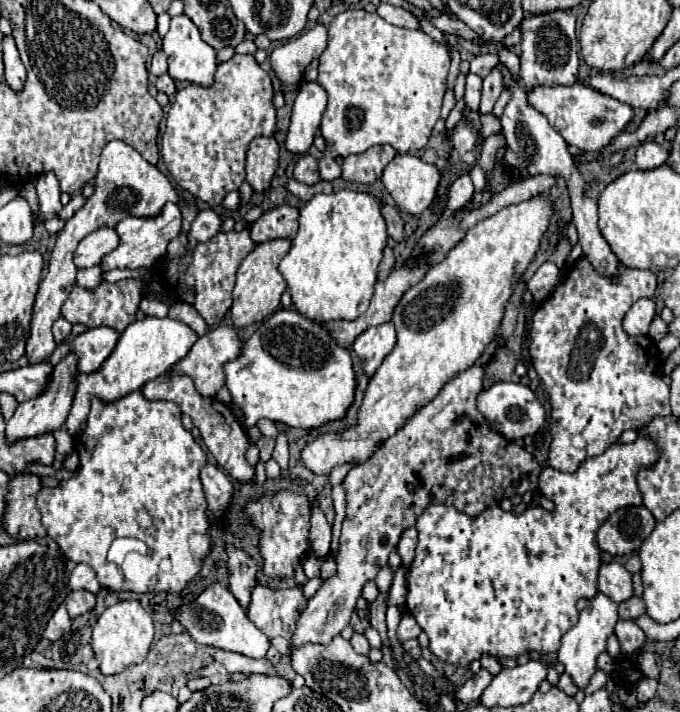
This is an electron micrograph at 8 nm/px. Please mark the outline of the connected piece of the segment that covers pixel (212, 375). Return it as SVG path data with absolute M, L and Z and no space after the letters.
M217 326L217 328L211 328L205 336L201 336L193 348L189 350L189 354L177 362L177 366L173 366L173 372L175 374L189 374L195 382L195 388L199 394L203 396L215 396L219 392L219 388L225 386L225 364L233 362L235 358L241 356L241 338L237 334L235 328L231 326Z

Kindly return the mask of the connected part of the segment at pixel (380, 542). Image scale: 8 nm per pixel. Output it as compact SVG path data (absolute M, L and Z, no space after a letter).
M473 366L473 368L465 370L465 372L461 372L457 378L449 380L449 382L445 384L445 388L443 388L427 406L419 408L419 410L405 422L405 426L399 428L399 430L397 430L397 432L395 432L395 434L393 434L393 436L391 436L391 438L367 460L367 462L353 466L353 470L345 476L343 484L345 484L345 490L347 490L347 516L345 516L345 520L343 520L343 530L341 530L341 540L339 540L339 554L337 554L337 558L335 558L335 560L337 560L337 574L335 574L333 578L325 580L325 582L321 584L321 588L317 590L317 594L307 602L305 610L301 612L301 616L299 616L299 620L297 620L297 628L295 628L293 636L291 636L291 642L289 642L291 646L289 646L289 650L299 648L299 646L303 646L303 644L307 644L307 642L313 642L313 644L329 644L329 642L333 640L333 636L337 636L337 634L349 624L351 614L355 612L355 604L357 604L357 600L359 600L359 596L361 596L363 584L365 584L367 580L373 580L373 578L377 576L379 568L387 566L387 556L389 556L389 552L397 546L397 542L399 542L399 538L401 538L401 532L403 532L405 528L409 528L409 526L415 526L415 520L417 520L417 516L421 514L421 510L425 510L425 506L429 506L431 502L435 502L431 490L437 490L437 502L445 502L445 504L457 506L457 510L461 510L461 512L465 512L465 514L469 514L469 516L477 516L477 514L481 514L481 510L499 504L503 498L511 498L513 494L525 494L527 490L533 492L533 490L537 488L537 476L541 474L541 466L535 462L535 458L533 458L525 448L517 446L513 440L507 440L507 438L495 434L495 432L487 426L485 416L477 410L477 396L479 396L479 392L483 390L481 382L483 382L483 366Z

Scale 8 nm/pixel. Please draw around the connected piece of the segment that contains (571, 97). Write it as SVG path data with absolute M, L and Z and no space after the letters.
M581 82L573 86L533 86L525 88L525 92L529 106L541 112L549 120L549 124L565 138L567 144L577 146L583 152L599 152L603 146L611 142L613 136L625 130L633 116L631 106L605 94L597 94L597 90Z

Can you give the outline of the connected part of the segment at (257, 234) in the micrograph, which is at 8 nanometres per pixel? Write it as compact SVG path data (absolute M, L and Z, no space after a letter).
M283 204L267 210L257 222L251 224L251 240L255 244L269 242L275 238L295 238L297 236L297 208Z

